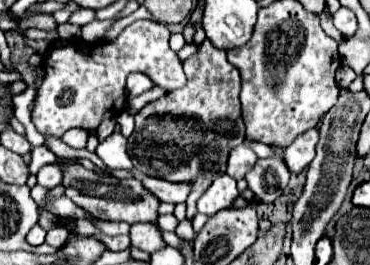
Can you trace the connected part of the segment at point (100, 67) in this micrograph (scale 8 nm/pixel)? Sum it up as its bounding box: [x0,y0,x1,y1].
[31,19,187,137]

